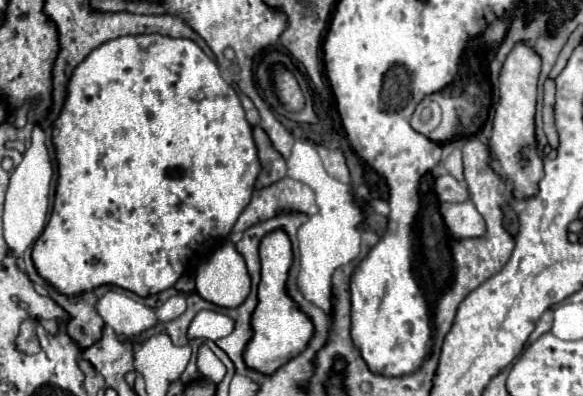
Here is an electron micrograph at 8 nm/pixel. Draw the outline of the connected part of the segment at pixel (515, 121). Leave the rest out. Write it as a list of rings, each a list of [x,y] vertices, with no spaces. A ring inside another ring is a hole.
[[[518,43],[508,55],[500,73],[500,105],[494,115],[494,133],[490,139],[490,151],[494,157],[494,171],[504,175],[514,191],[522,191],[526,197],[534,195],[538,181],[542,179],[542,157],[534,151],[534,113],[536,113],[536,83],[540,73],[540,57]]]

